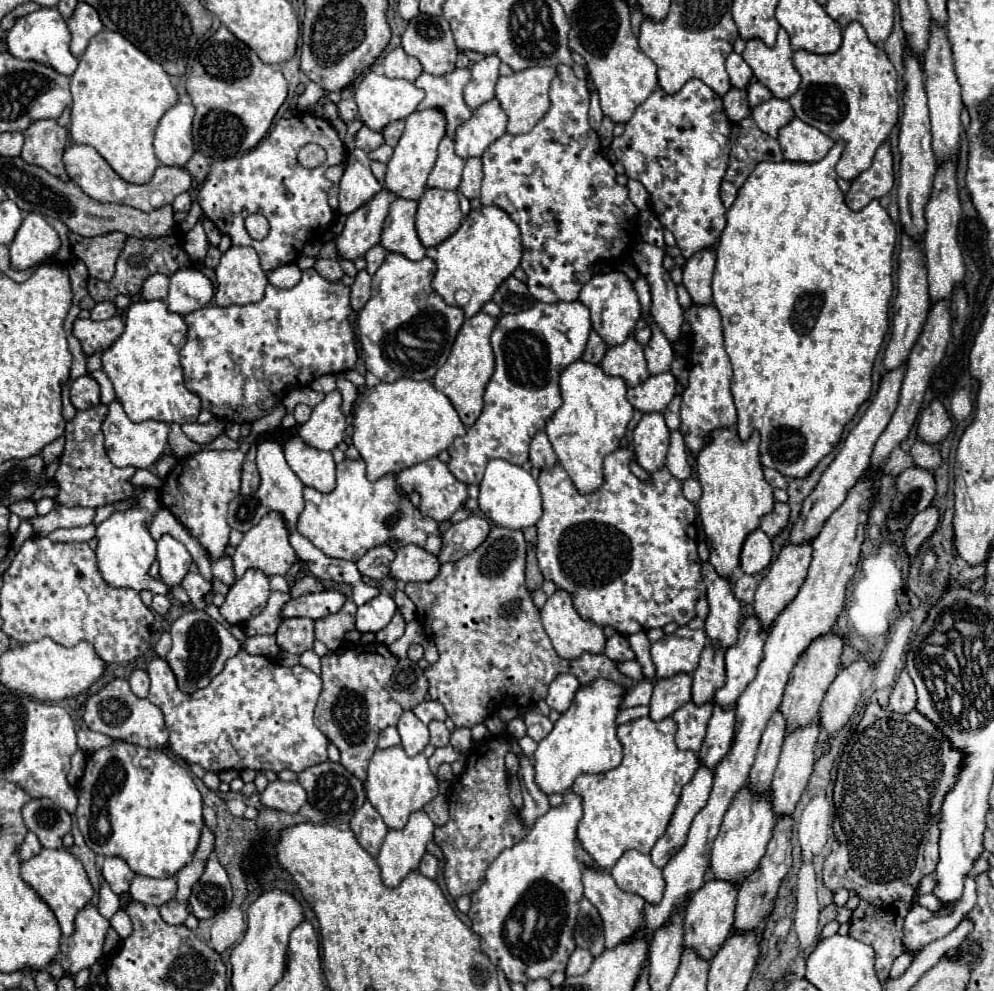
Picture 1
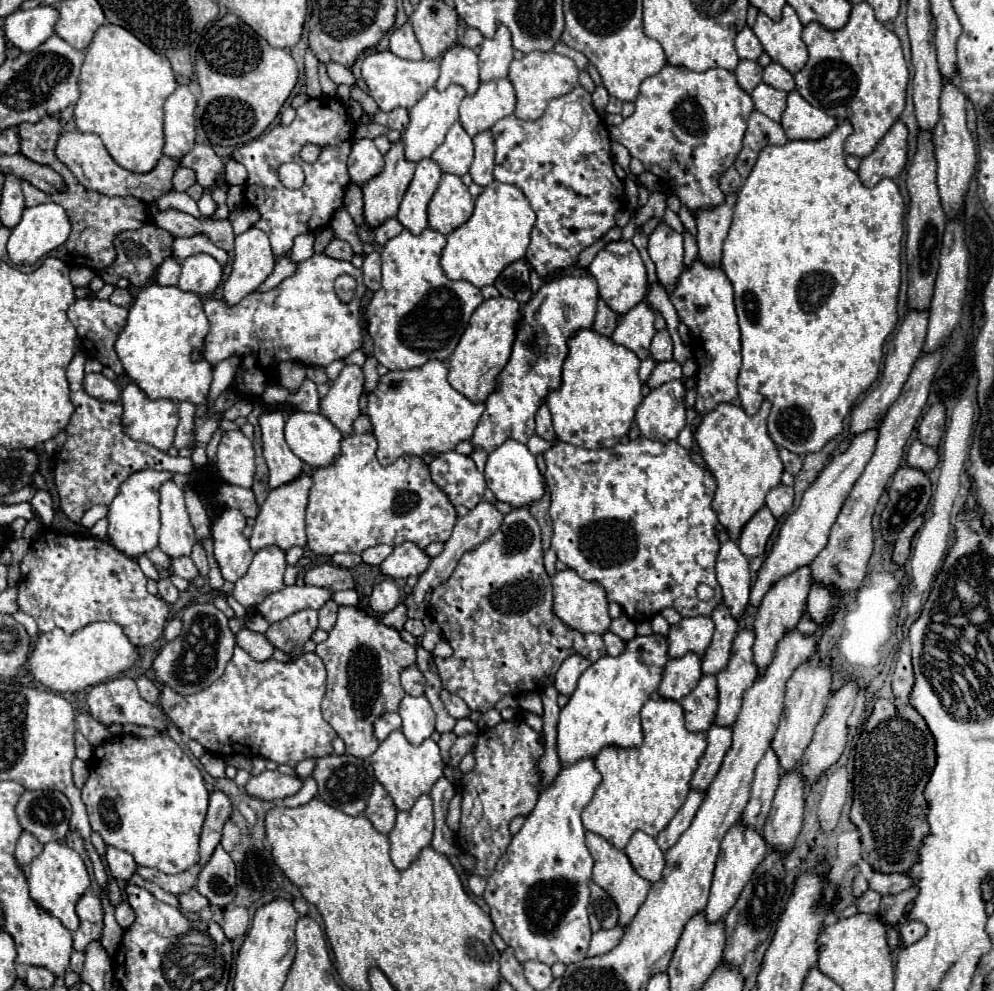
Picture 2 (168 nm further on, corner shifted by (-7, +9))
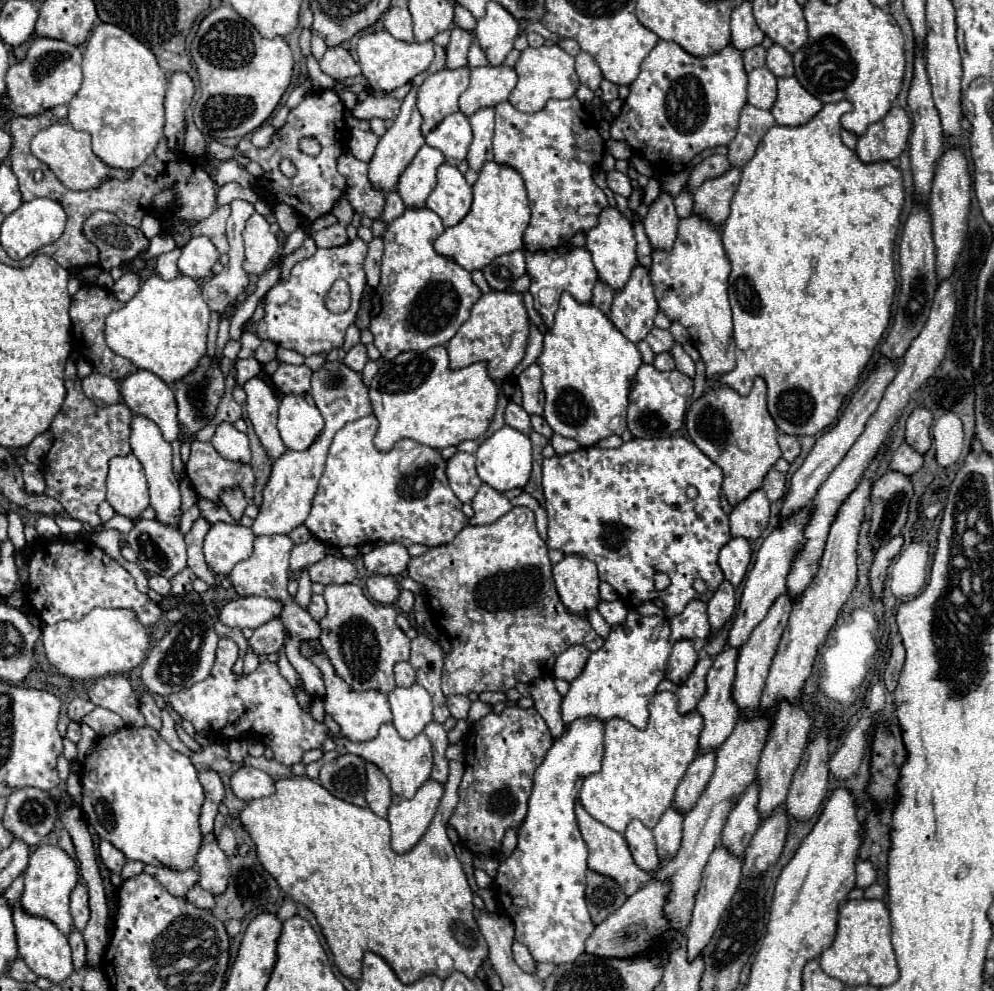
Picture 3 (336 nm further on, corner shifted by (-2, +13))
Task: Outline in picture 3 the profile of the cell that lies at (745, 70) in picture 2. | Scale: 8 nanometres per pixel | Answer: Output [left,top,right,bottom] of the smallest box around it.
[743,46,765,72]

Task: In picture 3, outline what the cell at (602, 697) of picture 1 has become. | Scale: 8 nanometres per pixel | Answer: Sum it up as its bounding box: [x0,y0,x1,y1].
[561,612,669,730]

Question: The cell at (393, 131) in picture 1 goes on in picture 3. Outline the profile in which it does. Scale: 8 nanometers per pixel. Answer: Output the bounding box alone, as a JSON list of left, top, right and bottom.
[351,94,401,120]

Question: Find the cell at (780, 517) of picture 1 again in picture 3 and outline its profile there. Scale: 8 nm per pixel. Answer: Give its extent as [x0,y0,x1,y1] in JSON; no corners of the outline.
[763,468,785,502]

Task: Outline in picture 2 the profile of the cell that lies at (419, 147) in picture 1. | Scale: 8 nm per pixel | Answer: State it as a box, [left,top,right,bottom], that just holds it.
[402,84,466,162]

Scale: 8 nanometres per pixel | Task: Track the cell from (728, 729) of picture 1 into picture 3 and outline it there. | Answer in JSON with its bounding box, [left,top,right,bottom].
[675,752,715,812]

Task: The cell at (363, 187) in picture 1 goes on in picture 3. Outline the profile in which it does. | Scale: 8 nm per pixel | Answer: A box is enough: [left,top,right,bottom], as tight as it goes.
[349,128,379,162]

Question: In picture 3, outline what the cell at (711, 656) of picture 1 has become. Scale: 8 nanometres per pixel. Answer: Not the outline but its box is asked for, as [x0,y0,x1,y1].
[707,582,735,636]

